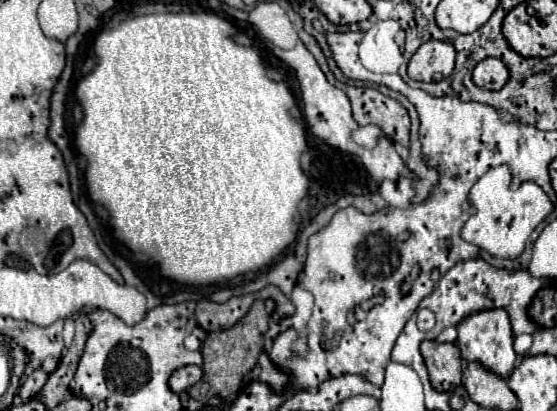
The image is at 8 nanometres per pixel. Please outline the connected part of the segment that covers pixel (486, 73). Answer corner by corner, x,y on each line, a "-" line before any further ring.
485,58
473,70
473,82
485,90
501,90
509,80
505,64
497,58

